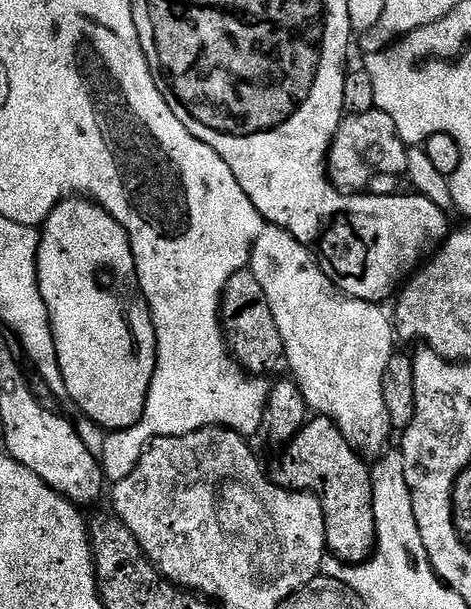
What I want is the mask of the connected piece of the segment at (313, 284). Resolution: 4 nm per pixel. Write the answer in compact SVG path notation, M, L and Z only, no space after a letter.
M263 226L250 251L248 269L260 281L268 305L276 317L276 329L280 329L280 341L284 341L285 366L294 384L304 393L307 408L315 416L331 419L350 446L363 457L378 457L387 450L392 428L388 409L384 409L384 373L388 361L396 354L396 328L391 316L386 315L377 303L354 299L346 295L322 271L321 262L310 248L305 247L292 233L283 227Z

